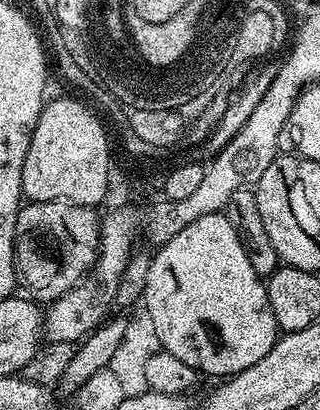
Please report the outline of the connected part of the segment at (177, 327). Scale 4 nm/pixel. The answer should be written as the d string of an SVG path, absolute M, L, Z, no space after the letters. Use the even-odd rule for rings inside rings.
M225 214L192 221L188 229L180 229L172 241L161 244L155 251L158 252L153 252L148 269L144 304L150 327L162 342L159 343L161 350L172 353L172 357L180 357L184 365L192 365L203 376L229 377L256 365L256 361L272 349L280 332L272 305L268 305L266 284L263 276L252 269L238 230L226 220Z

